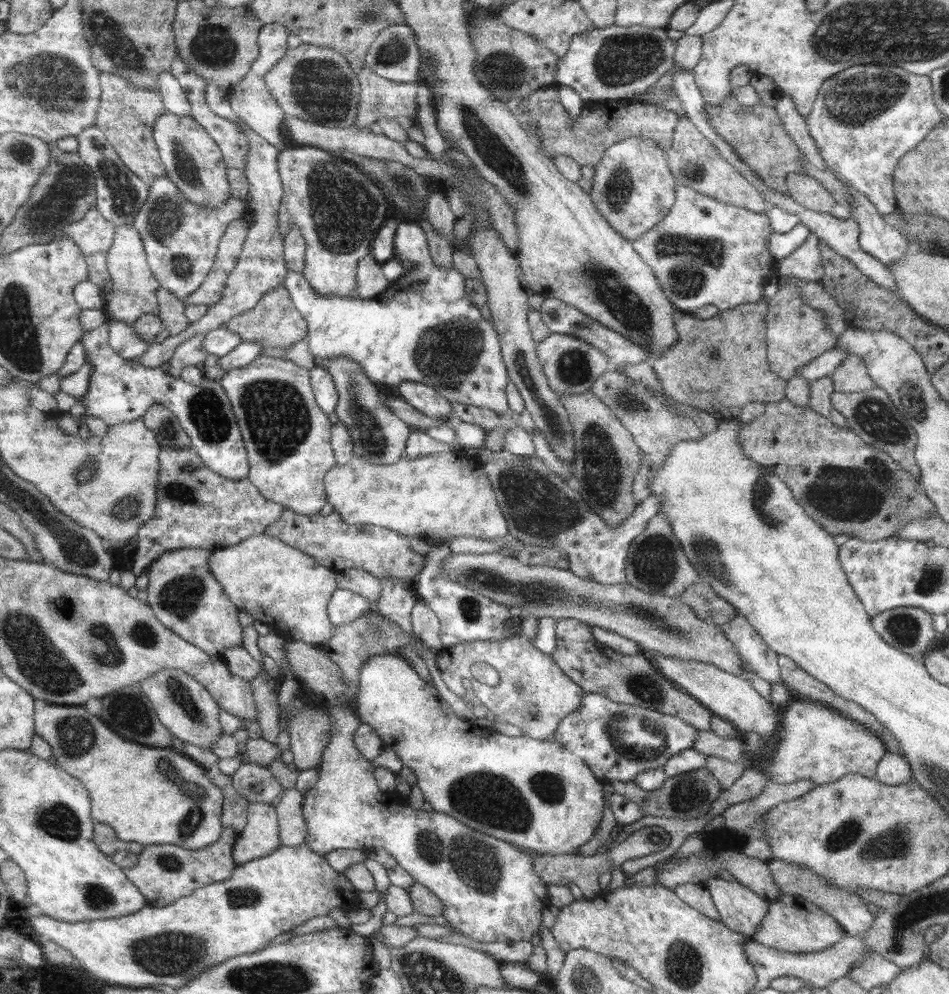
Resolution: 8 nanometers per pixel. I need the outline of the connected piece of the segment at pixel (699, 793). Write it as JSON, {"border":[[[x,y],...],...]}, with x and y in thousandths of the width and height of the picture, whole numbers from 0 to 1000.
{"border":[[[744,772],[704,782],[695,793],[688,796],[679,795],[667,786],[642,786],[640,789],[645,791],[647,798],[655,799],[655,801],[668,806],[668,809],[672,809],[674,815],[679,817],[679,822],[689,821],[719,825],[730,825],[743,821],[744,816],[750,812],[750,807],[754,806],[757,800],[761,798],[759,787],[748,779]]]}

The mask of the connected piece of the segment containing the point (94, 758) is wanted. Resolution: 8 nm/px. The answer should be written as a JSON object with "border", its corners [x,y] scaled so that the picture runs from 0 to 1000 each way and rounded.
{"border":[[[37,704],[37,738],[42,739],[46,742],[48,746],[55,753],[55,760],[59,764],[59,770],[65,772],[72,779],[75,779],[78,783],[81,783],[91,794],[93,794],[93,799],[97,803],[97,823],[100,827],[105,827],[116,831],[123,842],[131,847],[145,847],[145,849],[158,849],[158,850],[185,850],[196,853],[198,855],[209,855],[215,851],[226,849],[232,839],[234,839],[236,832],[233,827],[234,822],[234,809],[236,805],[236,800],[234,800],[234,794],[228,791],[223,786],[217,781],[219,776],[213,773],[202,763],[197,763],[196,759],[189,758],[187,754],[183,753],[172,753],[171,751],[154,751],[148,748],[139,748],[135,746],[133,742],[124,740],[124,737],[118,736],[116,732],[112,730],[97,718],[93,718],[89,714],[89,710],[76,710],[76,709],[57,709],[47,705]]]}

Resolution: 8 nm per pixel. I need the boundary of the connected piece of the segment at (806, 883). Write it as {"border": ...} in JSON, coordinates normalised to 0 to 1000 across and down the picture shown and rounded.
{"border":[[[809,864],[806,867],[813,878],[816,888],[822,892],[822,899],[845,902],[862,909],[866,915],[870,915],[875,922],[879,922],[885,928],[894,941],[910,941],[917,935],[920,920],[917,919],[914,909],[902,898],[891,896],[891,894],[875,888],[870,882],[862,880],[851,872],[822,864]]]}

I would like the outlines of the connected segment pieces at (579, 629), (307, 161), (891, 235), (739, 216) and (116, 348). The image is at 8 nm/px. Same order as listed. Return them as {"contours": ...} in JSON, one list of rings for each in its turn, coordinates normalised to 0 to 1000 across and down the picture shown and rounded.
{"contours":[[[[587,623],[586,653],[581,660],[590,674],[616,697],[634,698],[646,706],[706,718],[736,734],[750,735],[749,725],[752,719],[748,714],[704,685],[702,680],[698,680],[679,657],[658,660],[632,648],[626,642],[622,629],[607,623]]],[[[327,146],[301,149],[294,152],[292,166],[299,195],[294,212],[294,231],[296,237],[300,238],[302,231],[314,229],[320,238],[322,251],[319,278],[335,295],[377,299],[374,287],[375,266],[379,260],[391,255],[392,243],[412,214],[405,192],[388,176],[358,156],[358,153],[339,151]]],[[[898,186],[890,187],[896,195],[897,218],[905,227],[905,247],[927,262],[933,269],[948,261],[960,249],[952,235],[935,224],[917,200]]],[[[713,185],[711,189],[711,200],[712,204],[706,214],[666,244],[668,253],[685,268],[700,296],[711,310],[728,315],[739,308],[750,306],[762,313],[803,302],[805,287],[815,277],[819,277],[817,263],[808,254],[808,240],[815,232],[807,213],[795,214],[758,203],[752,198],[719,185]]],[[[116,314],[111,316],[110,325],[114,327],[116,351],[124,356],[131,362],[140,362],[143,359],[149,359],[152,354],[155,354],[157,346],[150,343],[143,337],[143,332],[137,326],[124,324],[116,318]]]]}

